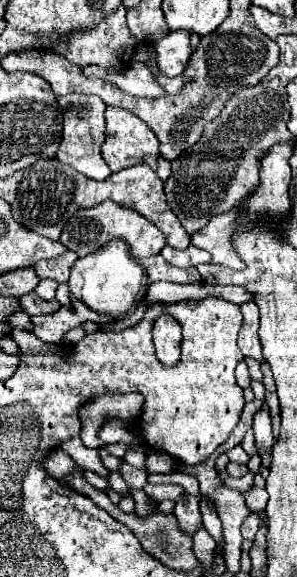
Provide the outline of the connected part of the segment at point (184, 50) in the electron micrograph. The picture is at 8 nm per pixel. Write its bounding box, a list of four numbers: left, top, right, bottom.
[153,30,191,78]

